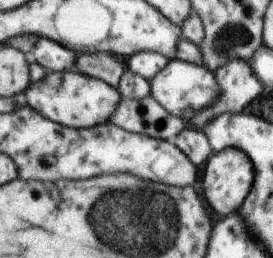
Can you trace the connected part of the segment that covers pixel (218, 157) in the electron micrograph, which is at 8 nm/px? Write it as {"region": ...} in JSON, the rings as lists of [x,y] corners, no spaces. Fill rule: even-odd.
{"region":[[[227,147],[213,153],[206,163],[205,175],[202,176],[202,189],[210,207],[222,217],[228,213],[236,213],[248,193],[255,178],[254,164],[245,151]]]}

